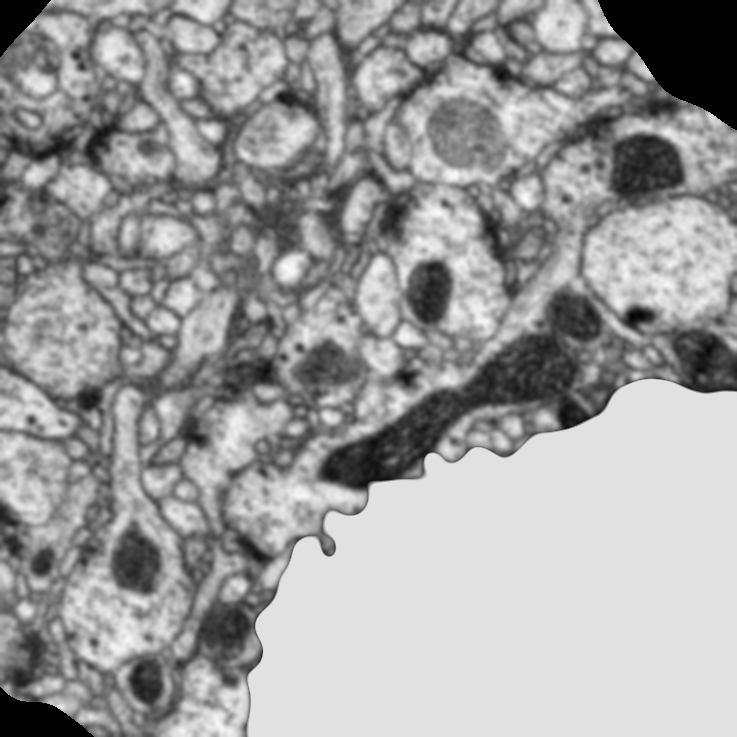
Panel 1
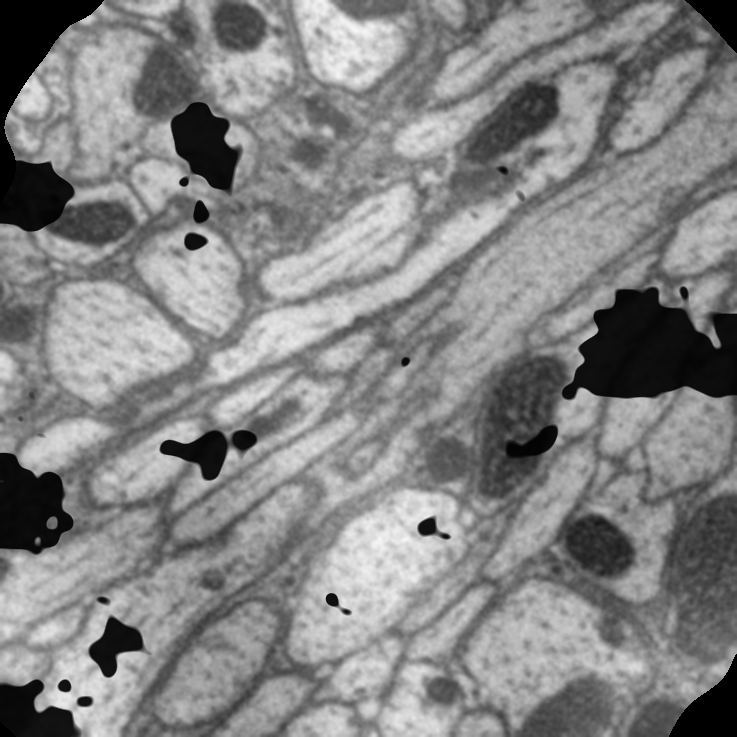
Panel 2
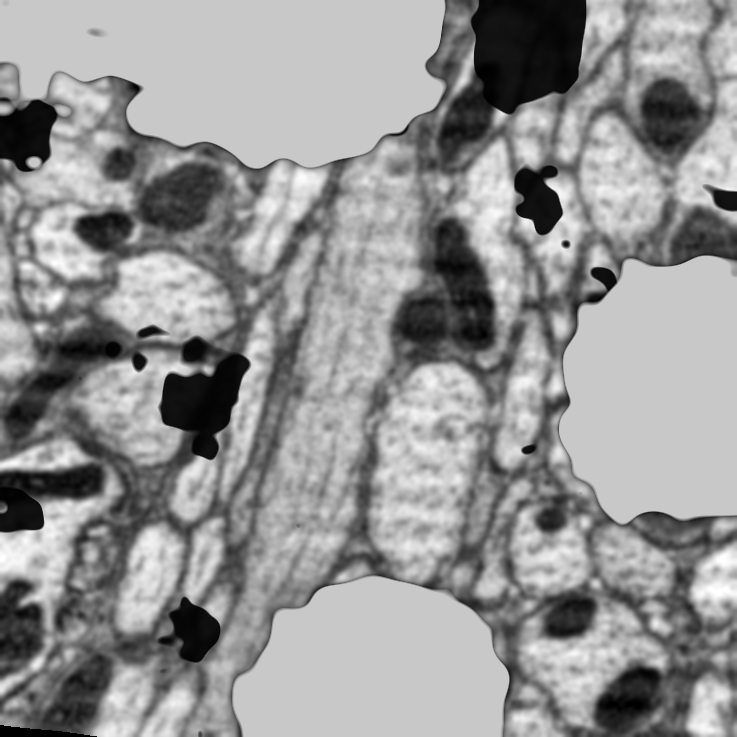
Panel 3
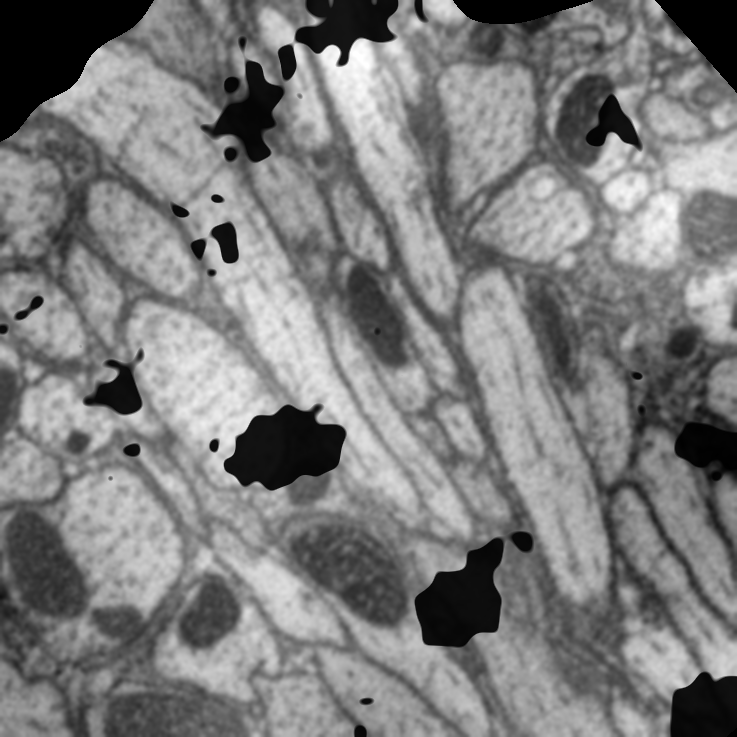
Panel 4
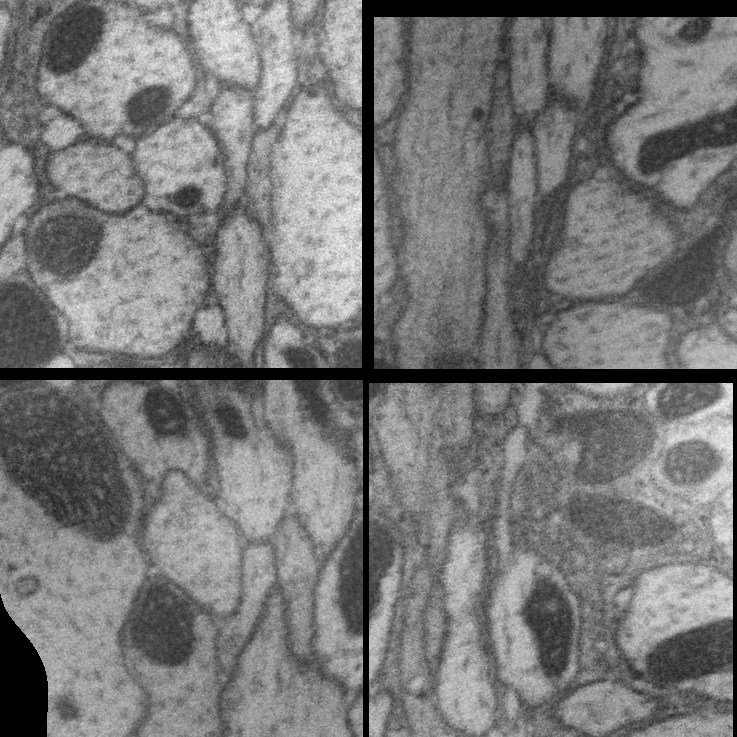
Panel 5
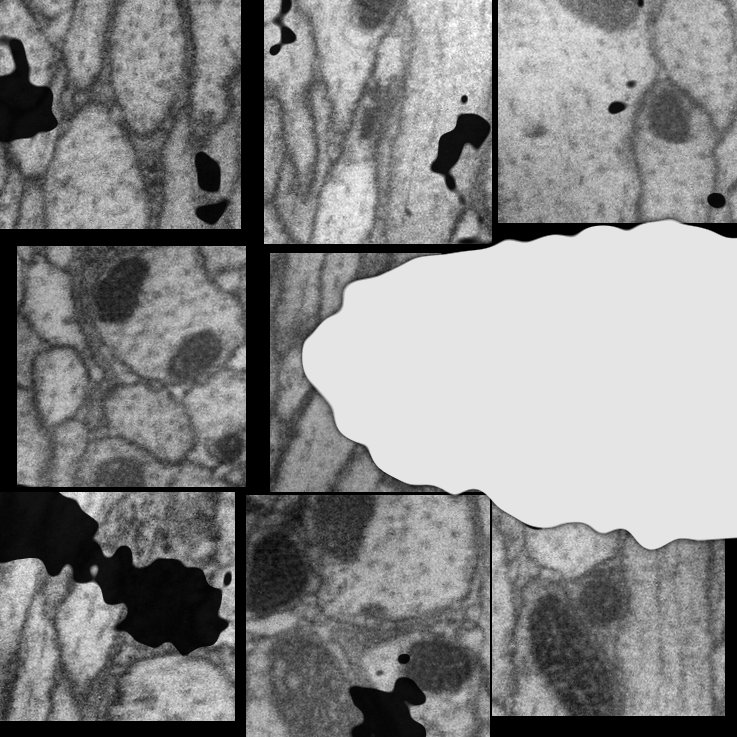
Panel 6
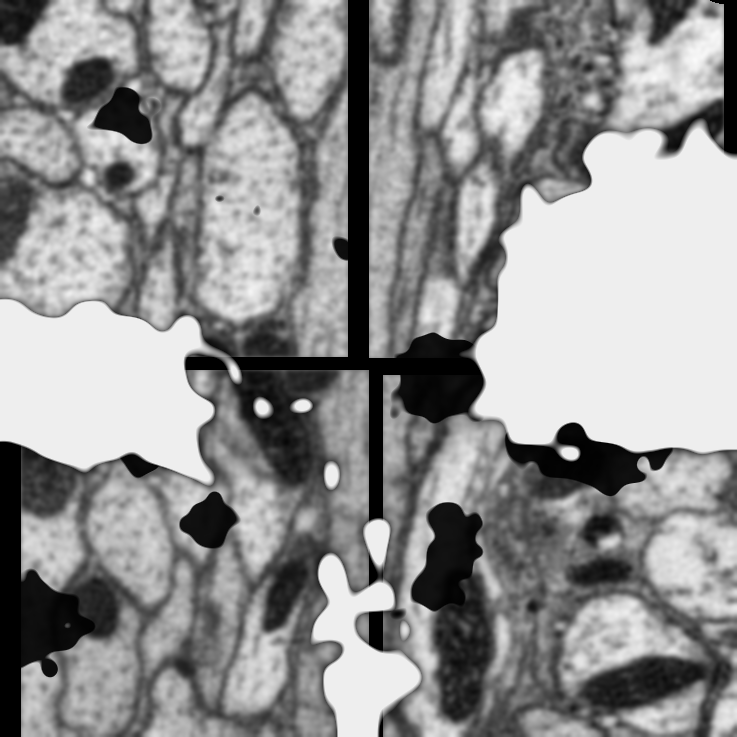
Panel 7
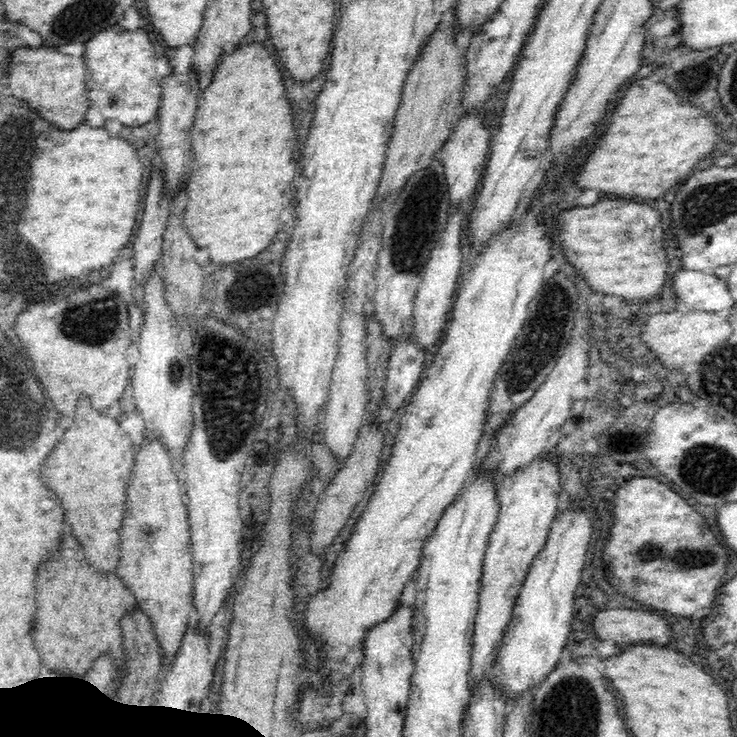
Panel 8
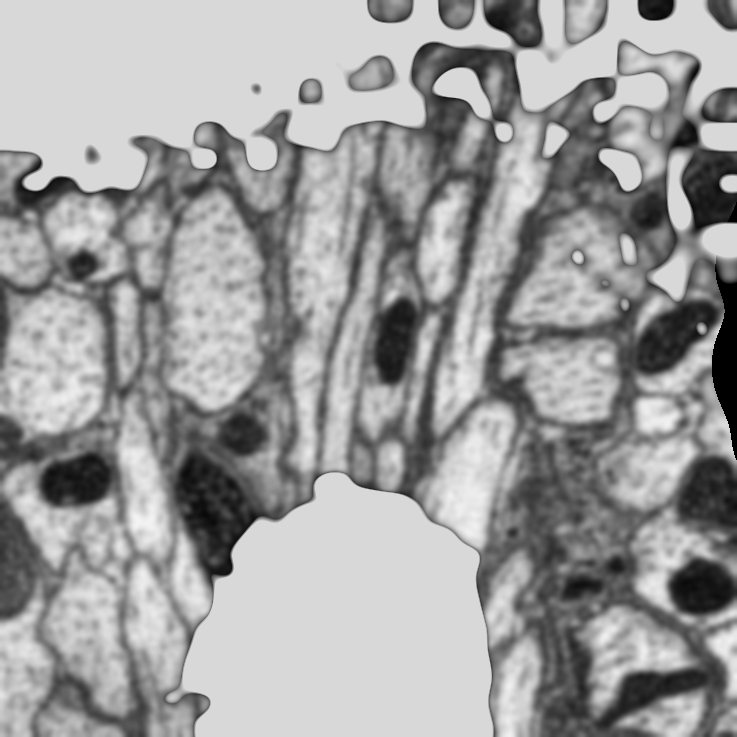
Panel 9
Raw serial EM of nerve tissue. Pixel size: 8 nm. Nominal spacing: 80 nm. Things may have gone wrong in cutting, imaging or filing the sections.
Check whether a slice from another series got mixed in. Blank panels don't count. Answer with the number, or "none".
1

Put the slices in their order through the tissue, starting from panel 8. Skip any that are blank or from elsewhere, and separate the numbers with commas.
8, 4, 9, 2, 6, 7, 3, 5

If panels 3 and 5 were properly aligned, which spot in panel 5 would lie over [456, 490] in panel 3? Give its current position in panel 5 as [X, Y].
[286, 207]

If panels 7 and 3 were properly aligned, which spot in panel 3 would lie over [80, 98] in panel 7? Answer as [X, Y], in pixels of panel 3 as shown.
[582, 596]

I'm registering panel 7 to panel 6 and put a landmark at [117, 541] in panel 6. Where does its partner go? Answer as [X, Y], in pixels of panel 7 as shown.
[538, 59]

